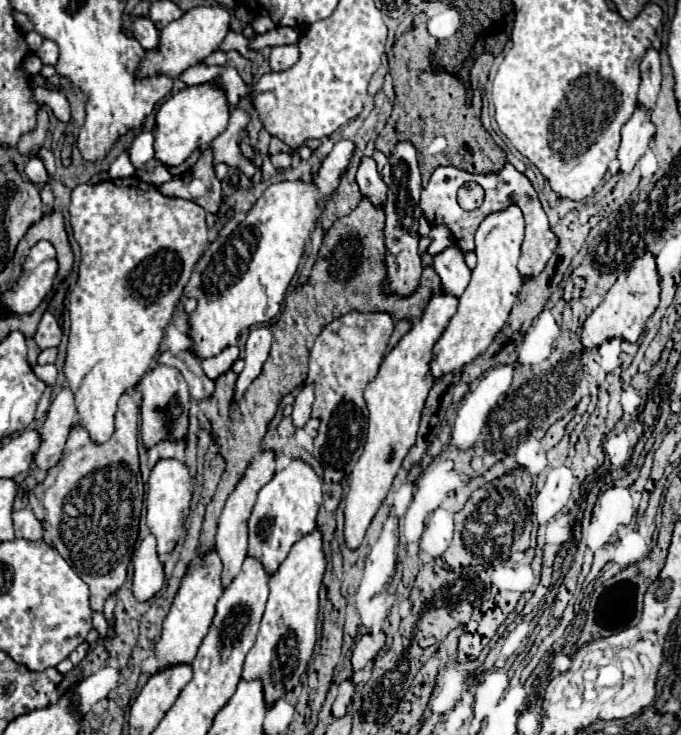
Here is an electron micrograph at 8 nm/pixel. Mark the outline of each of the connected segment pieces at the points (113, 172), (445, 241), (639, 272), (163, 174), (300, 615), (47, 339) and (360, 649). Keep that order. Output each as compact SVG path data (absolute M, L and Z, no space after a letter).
M121 153L115 163L111 163L109 167L109 177L111 179L121 179L121 177L131 177L135 173L133 169L133 163L129 161L129 155L127 153Z
M445 227L431 229L429 239L431 239L431 245L429 245L429 255L431 255L431 257L435 257L435 255L443 253L447 247L455 245L453 235L451 235L451 233L449 233L449 229L445 229Z
M645 253L637 261L633 261L633 265L607 291L603 303L587 317L583 325L583 335L581 335L583 347L595 349L603 341L609 341L609 339L623 339L623 341L635 343L645 329L647 319L653 315L653 311L659 305L659 291L661 287L659 287L659 273L655 265L655 257L651 253Z
M159 165L153 173L137 173L137 177L143 179L143 181L147 181L147 183L153 183L153 185L163 185L165 181L169 181L169 179L179 179L179 177L183 177L183 175L171 175L171 173L167 171L167 167Z
M315 529L309 537L303 537L293 545L281 569L269 579L269 601L257 641L249 651L241 677L245 681L259 679L263 683L263 697L267 707L285 697L299 685L299 677L305 673L317 641L317 613L319 613L319 587L325 573L325 555L321 551L321 531Z
M47 311L47 313L43 315L43 319L41 319L39 327L37 327L37 337L35 337L37 345L39 345L41 349L57 347L57 345L61 343L61 337L63 337L61 327L57 325L55 317L53 317L53 315Z
M379 633L379 635L363 635L357 643L355 643L355 649L353 649L353 671L359 671L363 669L369 661L373 661L377 657L377 653L381 651L381 647L385 645L385 635Z

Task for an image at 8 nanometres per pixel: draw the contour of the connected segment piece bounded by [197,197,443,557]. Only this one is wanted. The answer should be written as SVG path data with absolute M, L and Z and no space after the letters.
M367 197L361 199L361 203L345 217L337 219L333 227L323 237L317 261L313 265L309 281L301 289L293 289L285 299L285 309L281 311L277 323L271 327L273 331L273 347L267 363L263 365L261 375L249 385L247 393L235 401L235 381L237 375L233 371L227 371L221 375L215 383L213 397L199 401L201 411L207 415L213 427L215 443L219 447L219 453L223 455L227 467L223 471L223 477L219 481L219 487L213 495L213 501L207 505L205 521L199 537L197 557L203 557L213 549L215 543L215 531L217 521L221 515L221 509L229 497L229 493L237 487L239 479L243 477L247 465L255 457L255 453L261 451L261 441L267 433L267 425L275 417L275 411L279 407L279 401L289 395L295 387L305 383L307 377L307 359L309 351L313 347L315 337L335 319L341 315L347 315L351 311L359 313L389 313L393 321L401 319L419 319L423 315L423 309L427 307L433 293L443 291L441 279L437 273L427 267L423 269L421 283L417 291L411 297L397 297L397 295L385 295L381 285L385 281L385 241L383 241L383 225L385 215L381 205L373 205Z

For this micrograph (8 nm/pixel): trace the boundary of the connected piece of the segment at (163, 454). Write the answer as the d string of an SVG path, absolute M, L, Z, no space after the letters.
M161 441L149 451L149 467L153 467L159 459L171 459L171 457L175 457L175 443Z

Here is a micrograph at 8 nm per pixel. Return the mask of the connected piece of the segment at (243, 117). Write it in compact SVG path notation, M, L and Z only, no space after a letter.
M233 109L227 129L221 135L217 135L207 147L213 153L213 165L225 163L231 169L241 169L249 179L253 179L256 167L253 167L251 161L245 159L239 151L239 137L241 137L247 121L249 121L249 115L243 109Z

